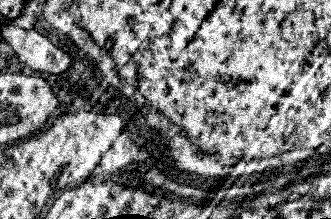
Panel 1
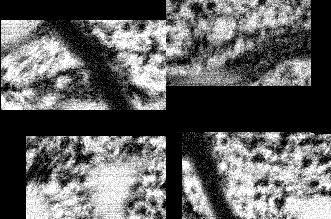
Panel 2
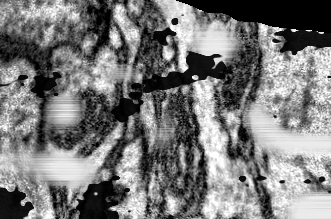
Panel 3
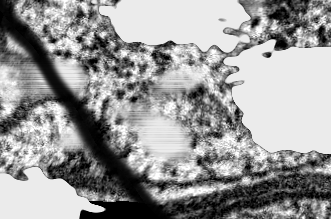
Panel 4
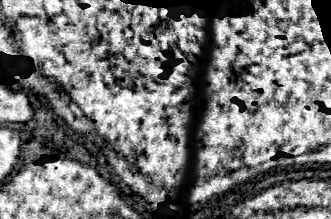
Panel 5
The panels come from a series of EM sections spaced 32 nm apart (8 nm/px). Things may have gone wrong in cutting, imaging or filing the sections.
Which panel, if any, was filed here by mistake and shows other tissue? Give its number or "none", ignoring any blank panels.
3

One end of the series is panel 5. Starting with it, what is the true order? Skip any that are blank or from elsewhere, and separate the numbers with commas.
5, 4, 2, 1

